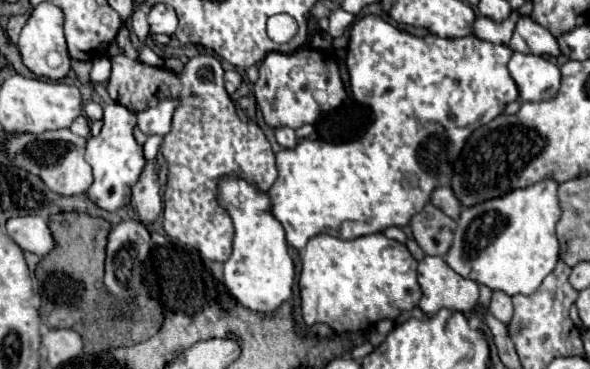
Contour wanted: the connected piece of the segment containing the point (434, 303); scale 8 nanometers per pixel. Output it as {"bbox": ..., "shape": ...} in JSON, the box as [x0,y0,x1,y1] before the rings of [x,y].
{"bbox":[419,256,479,318],"shape":[[[425,256],[419,262],[419,284],[423,288],[419,308],[427,318],[437,314],[441,308],[461,312],[467,318],[473,316],[479,298],[479,286],[473,280],[455,274],[443,258]]]}

